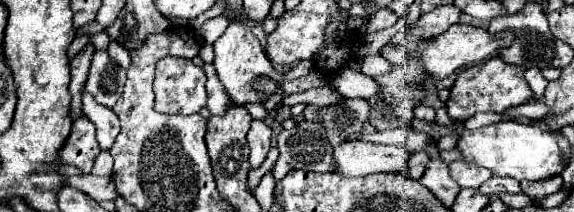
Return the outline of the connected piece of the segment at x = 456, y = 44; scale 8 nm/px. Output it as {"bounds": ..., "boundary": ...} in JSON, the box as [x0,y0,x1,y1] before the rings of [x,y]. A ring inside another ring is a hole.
{"bounds":[419,23,515,79],"boundary":[[[455,23],[443,35],[439,35],[433,41],[419,41],[419,51],[421,51],[421,59],[423,59],[423,65],[425,65],[427,73],[433,79],[445,79],[453,71],[457,71],[457,69],[461,69],[465,65],[471,65],[471,63],[479,63],[485,57],[491,57],[493,53],[505,49],[515,39],[513,35],[515,33],[511,33],[511,31],[503,31],[503,33],[491,35],[487,29]]]}

